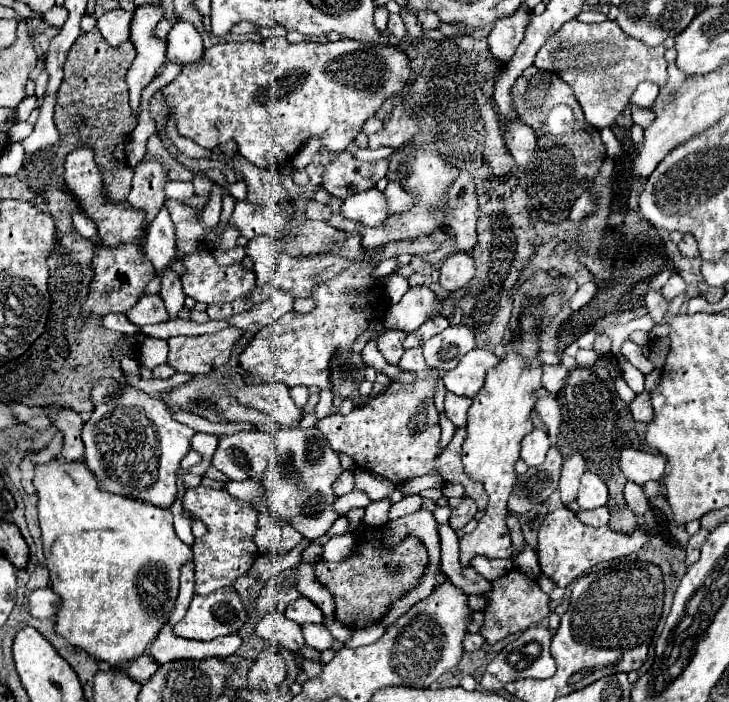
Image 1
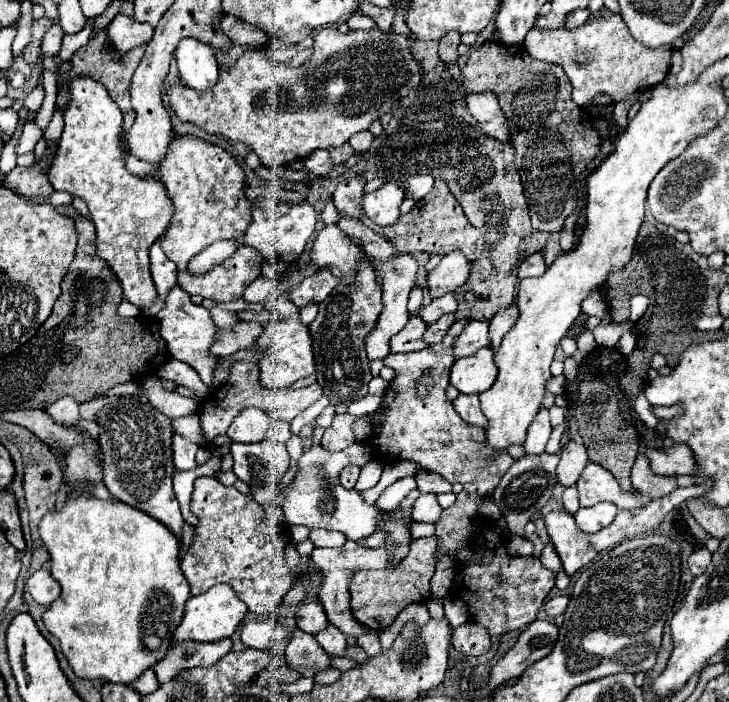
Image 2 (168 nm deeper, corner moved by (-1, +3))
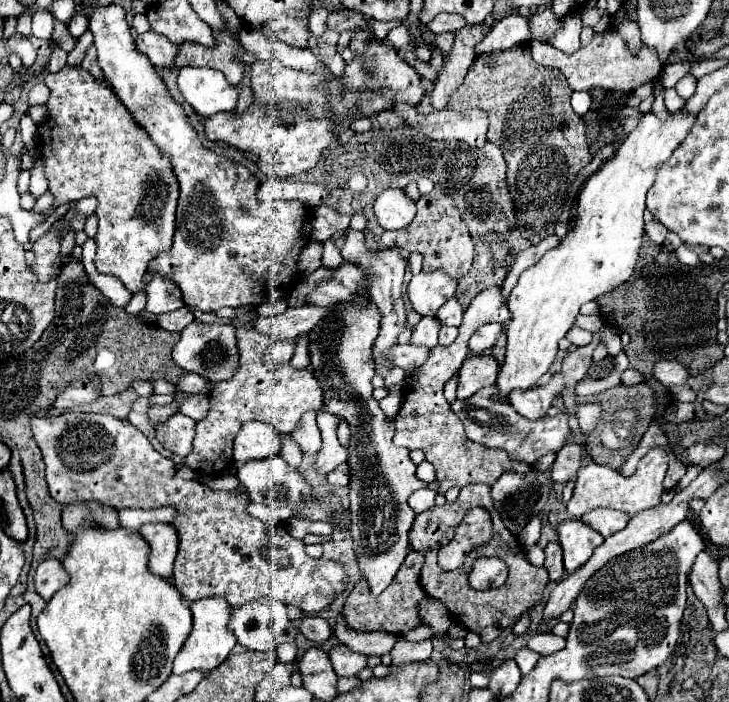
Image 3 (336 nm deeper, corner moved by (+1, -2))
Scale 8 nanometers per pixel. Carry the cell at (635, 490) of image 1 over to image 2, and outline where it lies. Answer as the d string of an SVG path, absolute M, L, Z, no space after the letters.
M639 454L633 468L631 468L631 482L633 482L633 488L637 492L643 492L645 496L649 496L651 500L657 500L657 498L663 498L667 494L671 494L677 484L675 484L675 478L671 476L655 476L649 472L649 460Z

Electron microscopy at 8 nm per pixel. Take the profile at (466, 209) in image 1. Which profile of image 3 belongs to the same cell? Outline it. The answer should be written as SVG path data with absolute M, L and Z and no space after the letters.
M435 187L429 195L417 201L417 215L413 223L399 231L385 231L379 239L381 249L407 249L423 255L423 271L443 269L453 279L461 279L467 275L473 261L473 241L467 233L467 225L459 217L459 211L449 195L441 187Z

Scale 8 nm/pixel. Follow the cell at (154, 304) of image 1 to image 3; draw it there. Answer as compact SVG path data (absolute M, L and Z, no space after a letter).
M67 65L59 73L45 73L43 81L51 89L51 97L47 101L49 115L37 127L35 141L37 145L41 145L37 149L43 159L43 171L49 181L49 191L53 195L53 207L61 207L65 205L65 201L77 201L89 195L97 197L99 231L95 235L95 267L99 273L119 277L131 293L139 293L145 287L149 261L155 255L169 251L173 243L179 181L175 179L175 171L171 171L171 161L159 151L159 147L155 147L155 143L151 143L147 131L139 127L139 123L131 117L127 107L123 107L113 89L97 81L83 67Z

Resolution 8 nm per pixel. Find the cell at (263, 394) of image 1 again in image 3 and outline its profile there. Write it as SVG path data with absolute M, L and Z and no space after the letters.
M285 439L285 447L283 447L281 455L283 455L283 459L287 461L287 465L289 465L289 467L293 467L293 469L299 469L303 453L299 451L299 447L295 445L295 441L293 441L293 439Z

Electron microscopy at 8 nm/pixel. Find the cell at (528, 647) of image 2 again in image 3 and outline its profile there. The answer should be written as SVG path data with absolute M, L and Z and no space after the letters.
M543 631L543 633L537 633L529 639L529 649L537 651L539 655L551 655L551 653L557 653L559 649L565 647L565 639L563 637L557 637L553 635L551 631Z

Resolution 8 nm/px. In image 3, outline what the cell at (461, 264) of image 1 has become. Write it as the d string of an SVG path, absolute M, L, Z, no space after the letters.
M445 271L417 273L407 285L411 307L419 315L435 315L439 307L455 295L457 279L451 279Z

